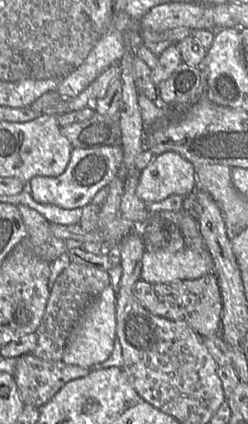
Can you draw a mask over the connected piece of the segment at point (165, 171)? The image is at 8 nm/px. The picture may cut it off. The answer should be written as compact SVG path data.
M175 152L155 156L141 171L137 196L147 205L177 194L187 196L195 189L195 168Z

